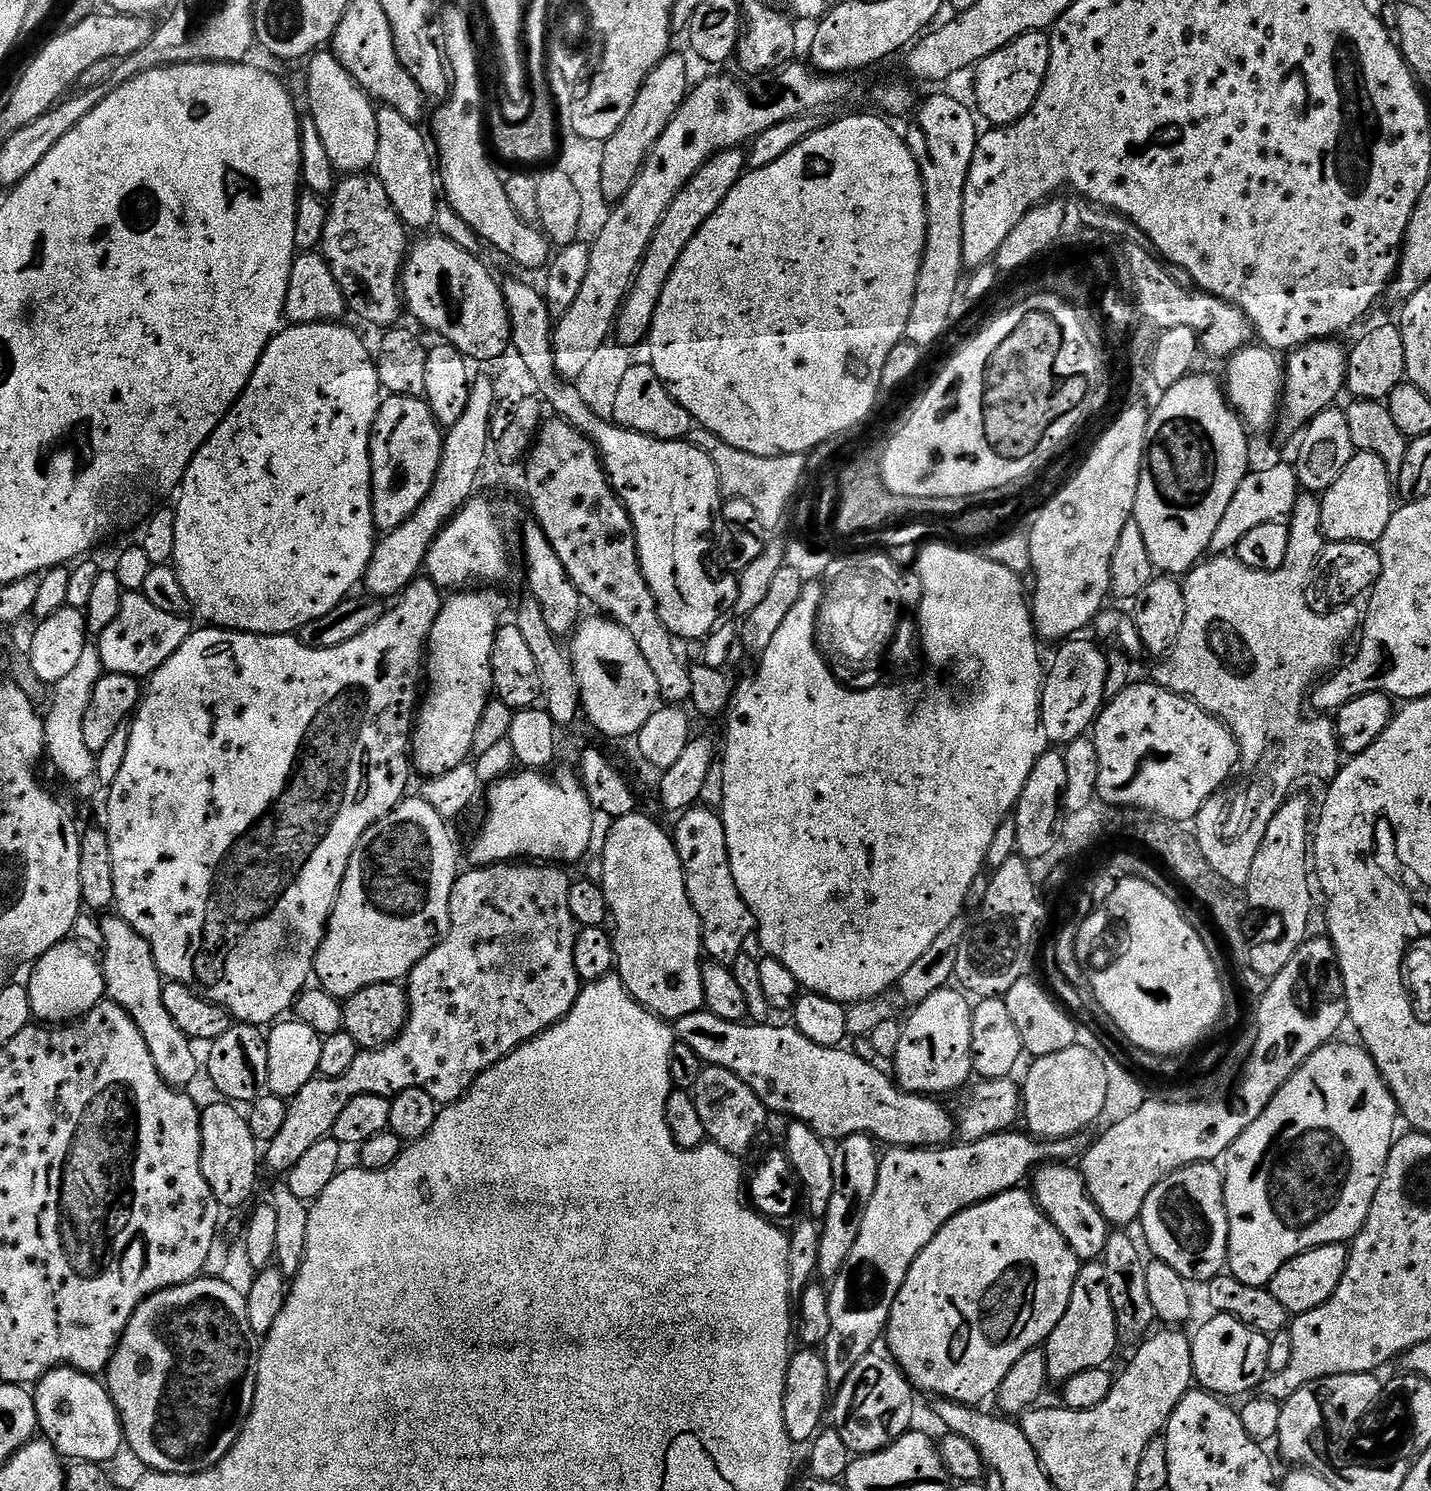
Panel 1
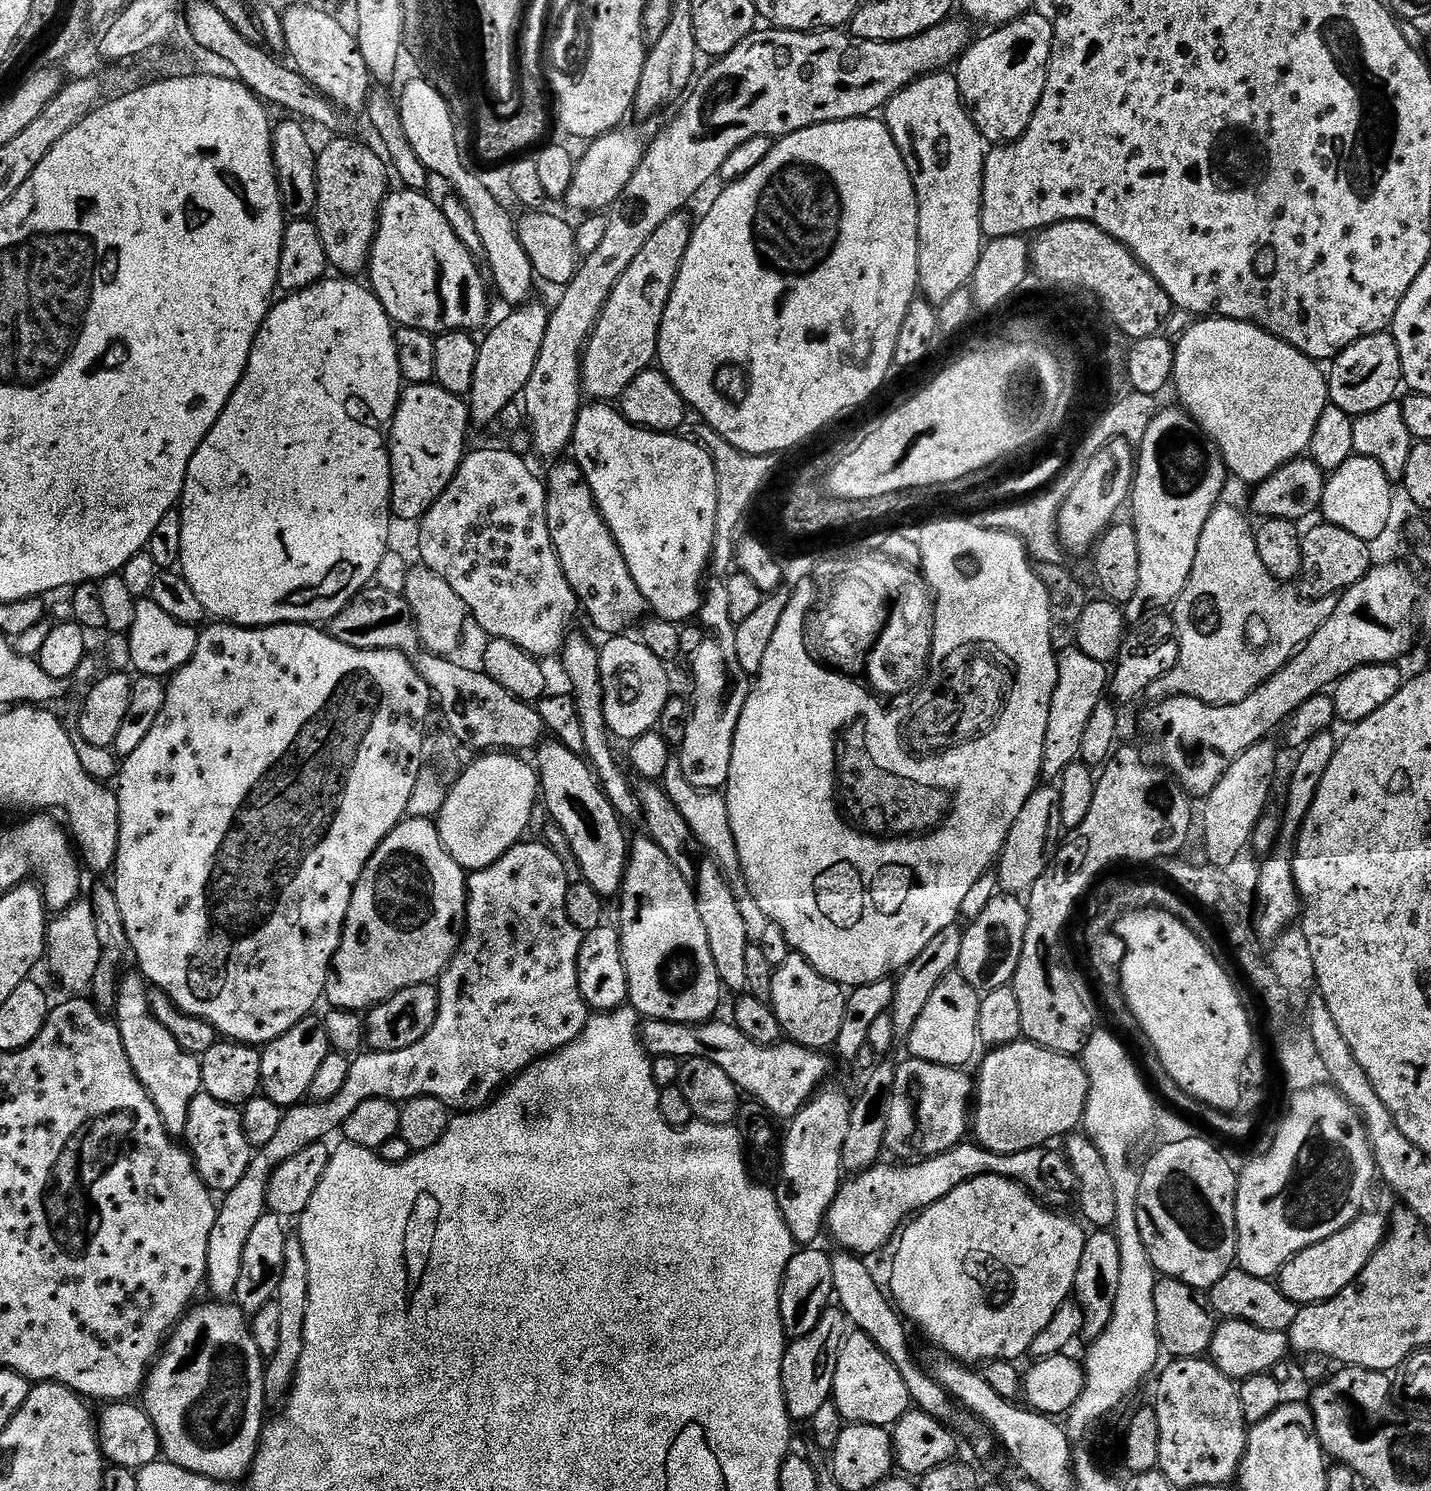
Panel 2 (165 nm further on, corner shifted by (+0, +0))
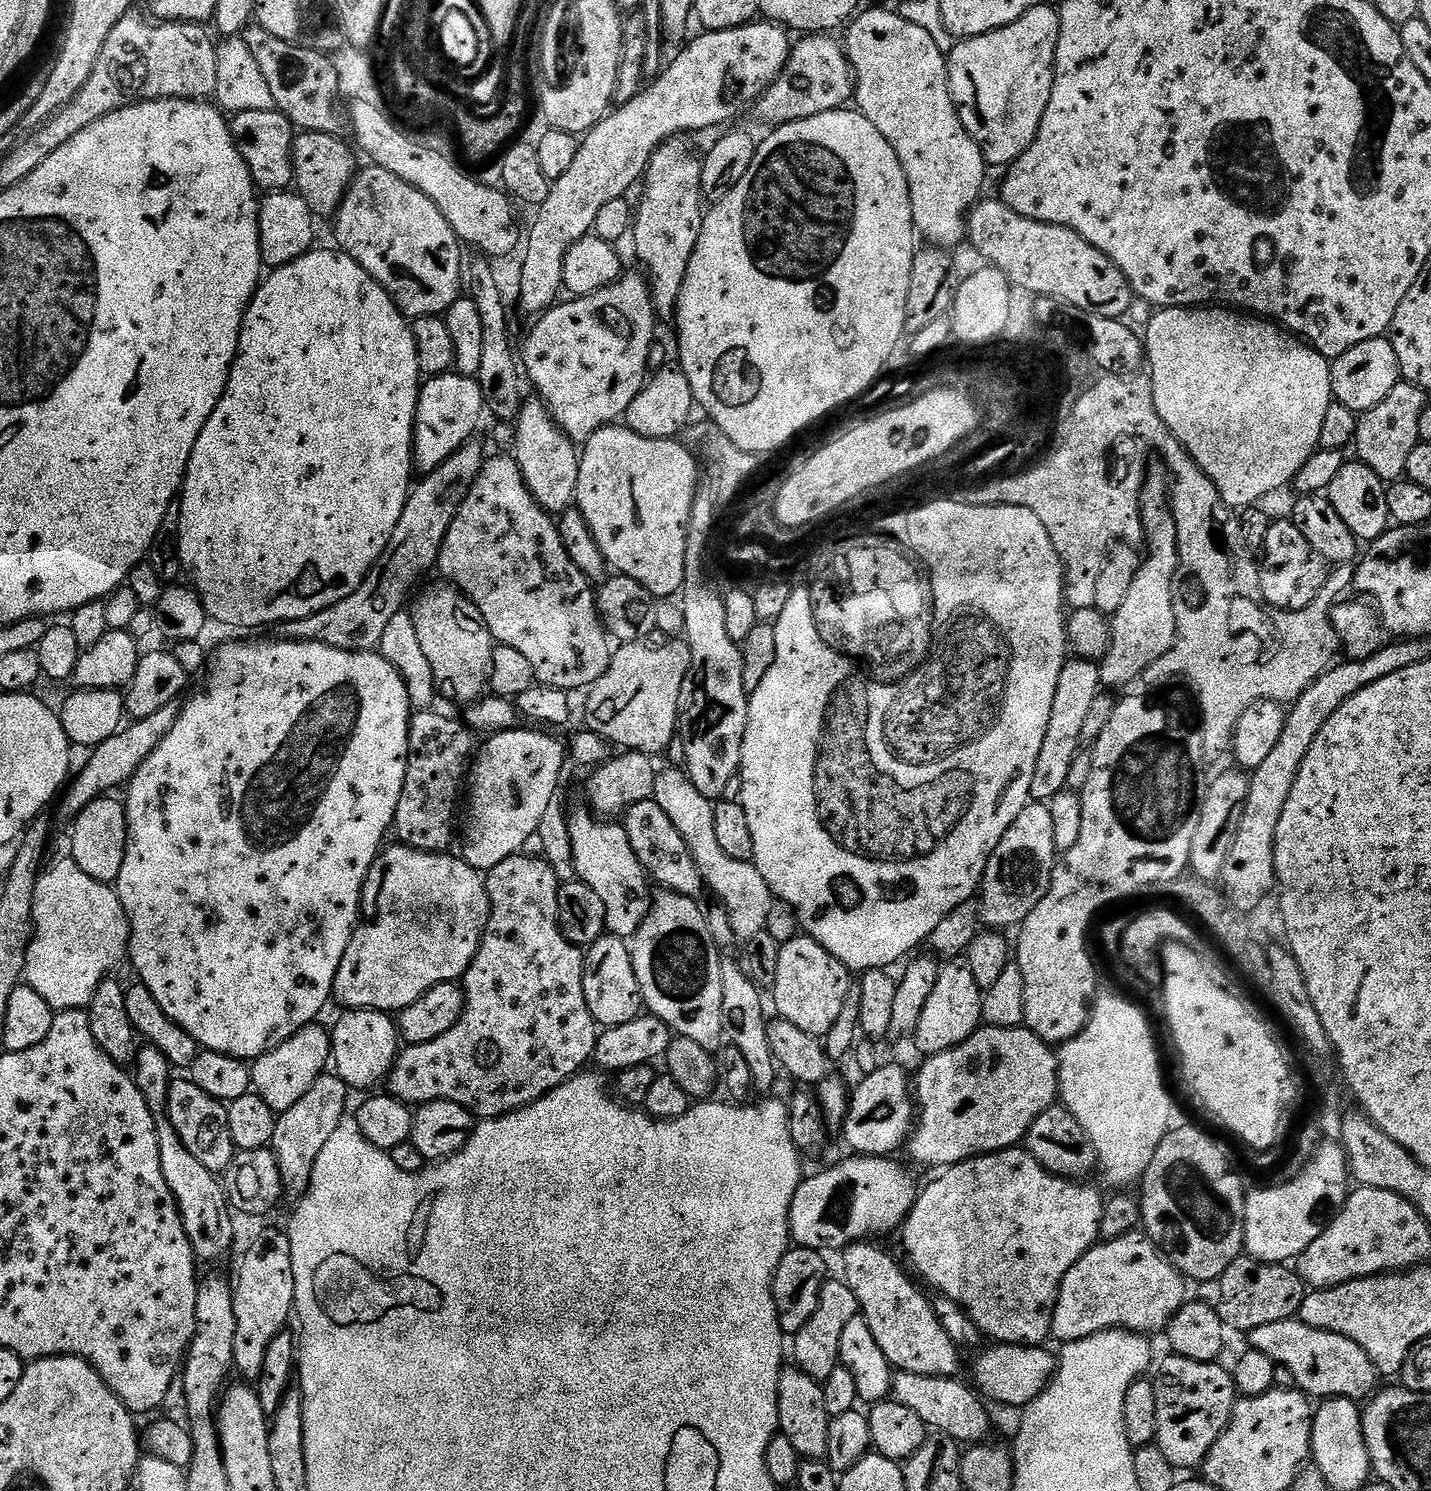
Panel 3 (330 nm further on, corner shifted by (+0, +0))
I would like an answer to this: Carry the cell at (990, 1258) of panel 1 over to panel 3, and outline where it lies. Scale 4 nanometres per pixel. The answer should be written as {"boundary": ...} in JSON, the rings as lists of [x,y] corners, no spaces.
{"boundary":[[[1023,1147],[1008,1148],[1004,1152],[991,1152],[988,1156],[976,1156],[973,1160],[963,1160],[961,1164],[953,1164],[941,1171],[937,1180],[932,1180],[928,1185],[923,1185],[922,1191],[917,1195],[916,1205],[910,1210],[902,1225],[904,1232],[904,1252],[912,1263],[912,1268],[932,1288],[940,1291],[939,1295],[945,1300],[952,1300],[962,1308],[967,1316],[980,1327],[985,1337],[993,1336],[993,1341],[1002,1344],[1027,1344],[1040,1346],[1052,1335],[1052,1315],[1058,1298],[1058,1290],[1062,1278],[1082,1258],[1082,1254],[1089,1252],[1100,1240],[1100,1223],[1106,1203],[1105,1197],[1100,1197],[1096,1188],[1091,1188],[1091,1183],[1064,1180],[1054,1173],[1048,1172],[1037,1162]]]}

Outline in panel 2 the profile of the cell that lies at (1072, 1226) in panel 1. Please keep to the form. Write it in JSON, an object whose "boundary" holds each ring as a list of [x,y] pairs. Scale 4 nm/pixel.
{"boundary":[[[961,1142],[942,1154],[921,1158],[915,1162],[877,1162],[848,1178],[852,1180],[845,1179],[841,1183],[828,1211],[827,1235],[832,1235],[843,1251],[869,1258],[875,1252],[882,1251],[887,1246],[888,1239],[892,1235],[893,1239],[909,1218],[923,1212],[934,1202],[946,1198],[950,1190],[958,1190],[962,1182],[979,1176],[994,1175],[1014,1180],[1027,1188],[1049,1209],[1063,1209],[1063,1204],[1068,1200],[1068,1191],[1073,1191],[1074,1181],[1069,1172],[1068,1157],[1063,1151],[1056,1149],[1055,1152],[1052,1148],[1055,1147],[1041,1146],[1014,1154],[1002,1154],[981,1148],[975,1142]]]}

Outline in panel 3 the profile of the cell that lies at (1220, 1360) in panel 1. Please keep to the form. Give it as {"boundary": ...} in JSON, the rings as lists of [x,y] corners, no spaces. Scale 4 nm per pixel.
{"boundary":[[[1293,1318],[1258,1326],[1247,1333],[1246,1340],[1251,1348],[1289,1369],[1294,1374],[1296,1388],[1309,1397],[1364,1402],[1377,1391],[1378,1373],[1374,1362],[1370,1362],[1366,1350],[1362,1350],[1358,1342],[1350,1342],[1350,1338],[1342,1338],[1342,1334],[1314,1330],[1314,1326],[1306,1326],[1299,1318]]]}

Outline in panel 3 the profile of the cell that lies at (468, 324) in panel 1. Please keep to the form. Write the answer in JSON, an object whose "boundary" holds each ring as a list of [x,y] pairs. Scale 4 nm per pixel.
{"boundary":[[[375,166],[357,171],[334,223],[339,251],[373,276],[405,316],[439,316],[461,299],[461,241],[434,201],[394,174]]]}

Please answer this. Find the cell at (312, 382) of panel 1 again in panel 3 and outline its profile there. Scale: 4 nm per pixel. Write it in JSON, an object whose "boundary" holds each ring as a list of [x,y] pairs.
{"boundary":[[[313,250],[304,256],[298,257],[297,260],[286,266],[271,269],[261,279],[260,287],[252,295],[252,301],[248,303],[248,309],[244,315],[238,350],[228,375],[226,390],[222,394],[218,406],[214,406],[214,414],[210,414],[210,422],[206,422],[206,426],[202,426],[202,434],[198,434],[198,442],[194,442],[194,450],[190,454],[190,462],[184,475],[184,486],[178,497],[180,505],[180,563],[186,576],[192,579],[190,581],[191,587],[200,595],[200,601],[204,603],[205,610],[208,611],[209,617],[215,623],[217,620],[218,623],[225,624],[228,628],[260,628],[263,624],[283,626],[289,620],[301,620],[310,614],[318,614],[322,610],[342,602],[347,596],[354,594],[354,590],[358,590],[358,586],[365,576],[376,567],[376,559],[386,550],[386,546],[394,534],[394,526],[398,526],[398,518],[402,518],[402,510],[408,501],[408,494],[414,487],[414,479],[412,480],[412,476],[414,477],[412,435],[416,425],[416,407],[420,397],[421,383],[422,377],[418,366],[418,346],[414,342],[409,317],[400,311],[400,307],[393,302],[387,290],[366,270],[362,270],[362,266],[358,266],[358,262],[354,262],[354,258],[345,256],[339,250],[333,250],[333,252]]]}

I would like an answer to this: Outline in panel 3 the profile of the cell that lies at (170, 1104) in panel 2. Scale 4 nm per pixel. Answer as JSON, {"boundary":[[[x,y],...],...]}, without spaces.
{"boundary":[[[144,1046],[141,1047],[136,1054],[134,1079],[136,1082],[136,1089],[142,1094],[146,1106],[152,1111],[152,1115],[156,1117],[158,1150],[162,1158],[162,1178],[166,1178],[166,1186],[170,1190],[170,1194],[176,1200],[176,1208],[180,1212],[182,1226],[186,1230],[186,1238],[190,1242],[192,1252],[196,1255],[197,1261],[200,1262],[204,1262],[204,1260],[220,1260],[232,1248],[232,1228],[228,1225],[230,1205],[226,1199],[226,1192],[222,1187],[221,1181],[220,1184],[216,1181],[219,1180],[217,1173],[206,1170],[206,1166],[202,1166],[202,1162],[198,1162],[198,1158],[194,1158],[190,1154],[190,1150],[186,1150],[186,1146],[182,1146],[178,1134],[168,1120],[167,1115],[165,1115],[168,1110],[168,1088],[174,1079],[174,1070],[168,1063],[168,1060],[165,1059],[156,1048]]]}

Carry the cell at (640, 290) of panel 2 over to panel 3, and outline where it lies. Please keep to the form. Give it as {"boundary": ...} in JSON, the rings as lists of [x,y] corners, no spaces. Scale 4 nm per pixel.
{"boundary":[[[624,274],[594,294],[565,299],[565,304],[557,303],[533,323],[537,324],[529,330],[524,345],[521,348],[519,345],[518,356],[527,383],[529,380],[536,387],[535,395],[548,405],[548,412],[556,425],[573,442],[586,441],[600,428],[615,425],[630,402],[634,402],[637,394],[644,389],[646,373],[650,368],[650,350],[658,340],[658,317],[648,281],[640,276]]]}

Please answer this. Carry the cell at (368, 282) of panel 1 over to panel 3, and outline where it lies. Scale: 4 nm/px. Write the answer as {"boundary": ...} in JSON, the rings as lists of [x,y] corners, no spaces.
{"boundary":[[[301,131],[292,143],[292,170],[294,188],[299,196],[310,206],[313,217],[335,217],[348,186],[356,178],[358,165],[357,153],[350,147],[349,141],[326,133]]]}

